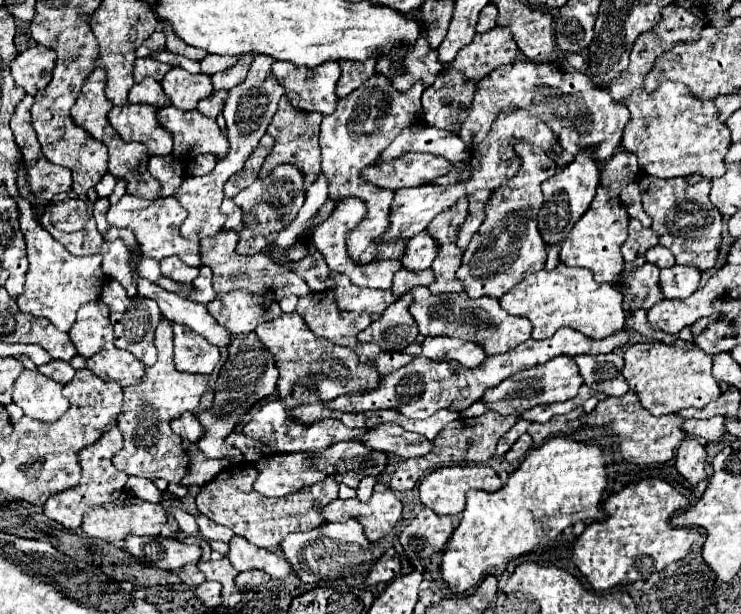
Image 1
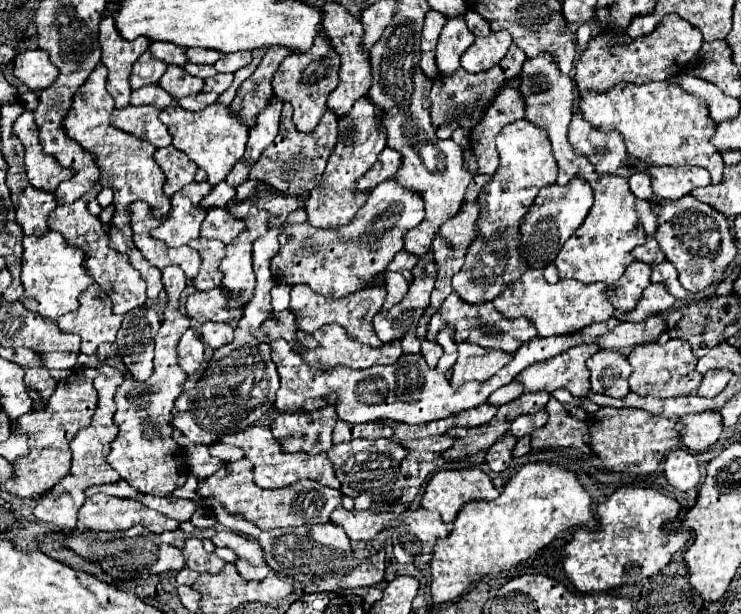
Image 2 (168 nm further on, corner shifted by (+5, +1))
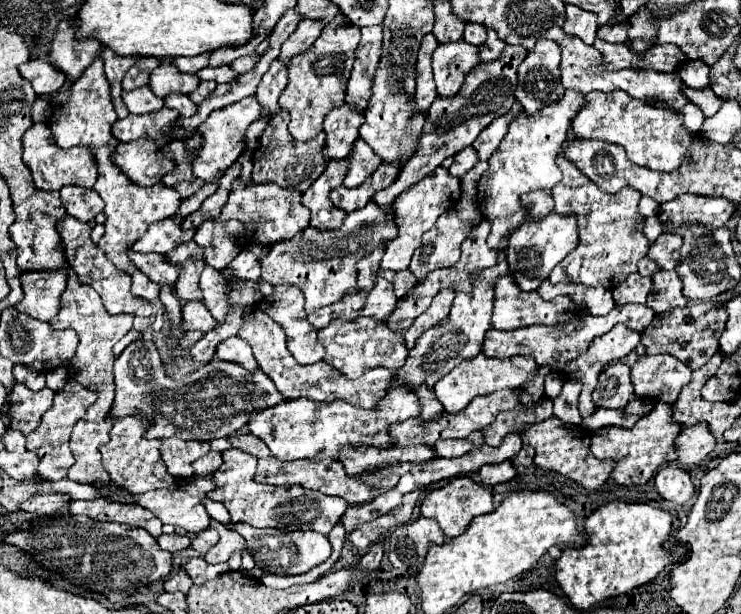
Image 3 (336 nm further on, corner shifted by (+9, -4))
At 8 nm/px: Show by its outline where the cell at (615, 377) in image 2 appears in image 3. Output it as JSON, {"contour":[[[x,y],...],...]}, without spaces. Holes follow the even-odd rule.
{"contour":[[[623,363],[605,365],[597,389],[593,391],[593,401],[597,407],[609,407],[609,409],[621,409],[629,403],[633,393],[633,385],[629,379],[629,367]]]}

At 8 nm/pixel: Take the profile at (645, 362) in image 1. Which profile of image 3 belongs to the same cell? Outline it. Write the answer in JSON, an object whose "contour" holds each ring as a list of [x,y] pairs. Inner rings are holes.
{"contour":[[[643,355],[631,367],[635,395],[651,401],[673,403],[691,381],[691,369],[673,355]]]}

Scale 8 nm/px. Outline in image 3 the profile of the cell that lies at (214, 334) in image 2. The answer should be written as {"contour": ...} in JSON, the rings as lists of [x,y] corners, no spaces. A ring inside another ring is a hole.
{"contour":[[[229,337],[229,341],[223,341],[217,349],[217,359],[221,361],[231,361],[231,363],[239,363],[243,365],[249,373],[255,373],[261,369],[261,365],[257,363],[251,345],[239,337]]]}

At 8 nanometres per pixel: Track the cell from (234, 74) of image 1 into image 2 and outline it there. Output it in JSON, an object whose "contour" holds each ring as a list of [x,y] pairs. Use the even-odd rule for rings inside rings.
{"contour":[[[217,74],[217,76],[211,76],[205,80],[205,86],[203,90],[205,92],[217,92],[217,94],[223,94],[233,82],[233,74]]]}

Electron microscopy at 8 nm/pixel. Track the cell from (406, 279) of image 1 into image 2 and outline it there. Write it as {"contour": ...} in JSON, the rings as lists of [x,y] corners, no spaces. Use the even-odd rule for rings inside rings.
{"contour":[[[387,272],[385,288],[387,288],[387,298],[385,298],[383,308],[391,308],[391,306],[395,306],[397,302],[401,302],[401,298],[407,294],[409,282],[407,282],[399,272]]]}

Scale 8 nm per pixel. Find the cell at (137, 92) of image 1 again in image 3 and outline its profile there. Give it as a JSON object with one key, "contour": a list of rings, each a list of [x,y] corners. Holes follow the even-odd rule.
{"contour":[[[139,87],[139,89],[131,89],[131,91],[123,91],[123,101],[127,105],[127,109],[133,115],[143,115],[143,113],[151,113],[163,107],[163,99],[157,97],[149,87]]]}

